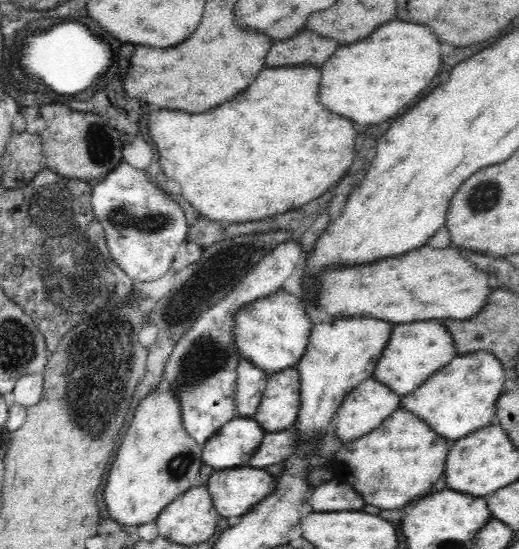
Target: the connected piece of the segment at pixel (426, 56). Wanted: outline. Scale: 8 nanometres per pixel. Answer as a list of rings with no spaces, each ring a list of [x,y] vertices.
[[[388,21],[360,43],[338,47],[322,65],[320,103],[363,127],[382,124],[416,101],[416,95],[436,77],[438,69],[440,45],[428,27]]]

